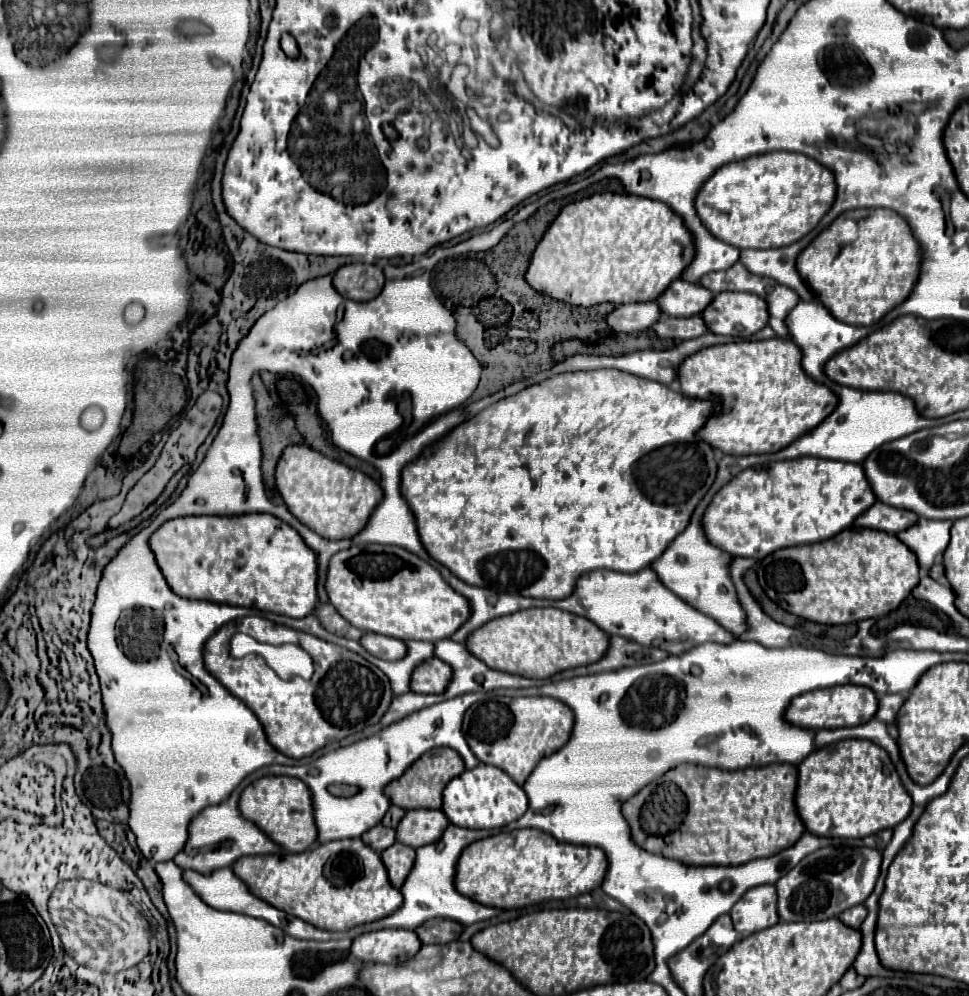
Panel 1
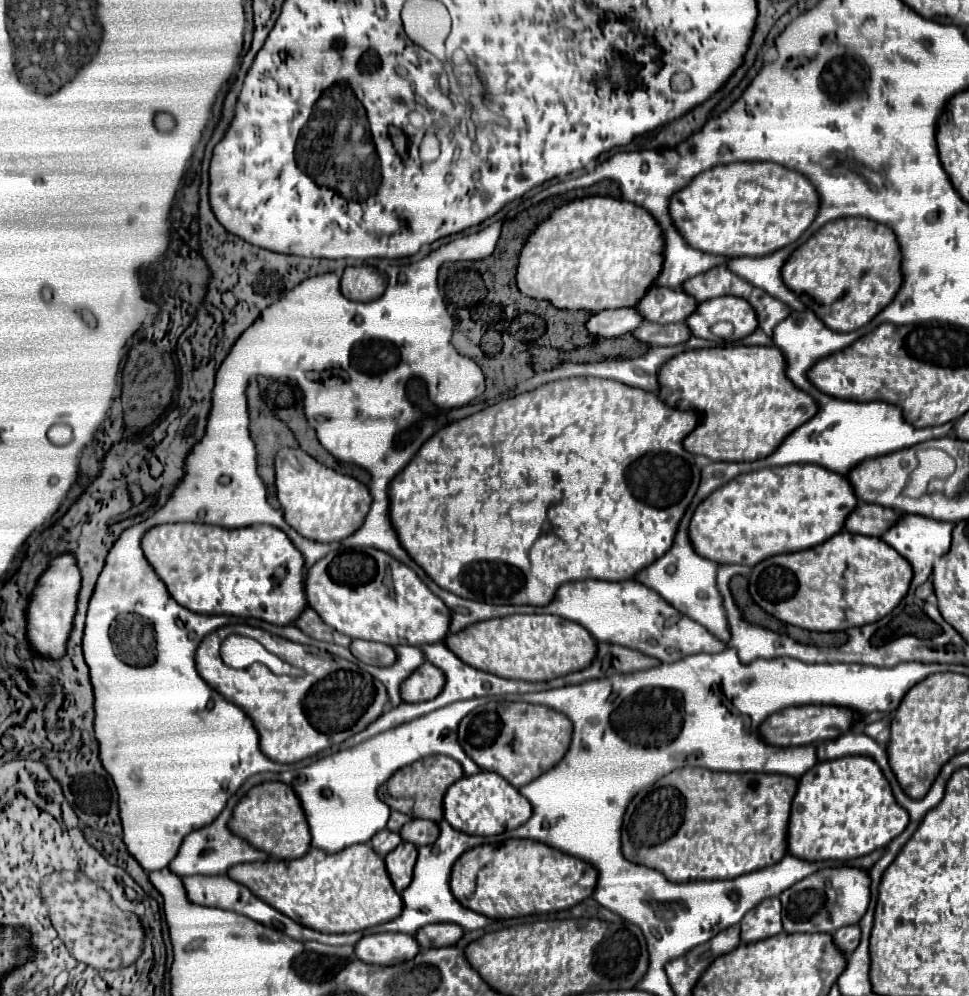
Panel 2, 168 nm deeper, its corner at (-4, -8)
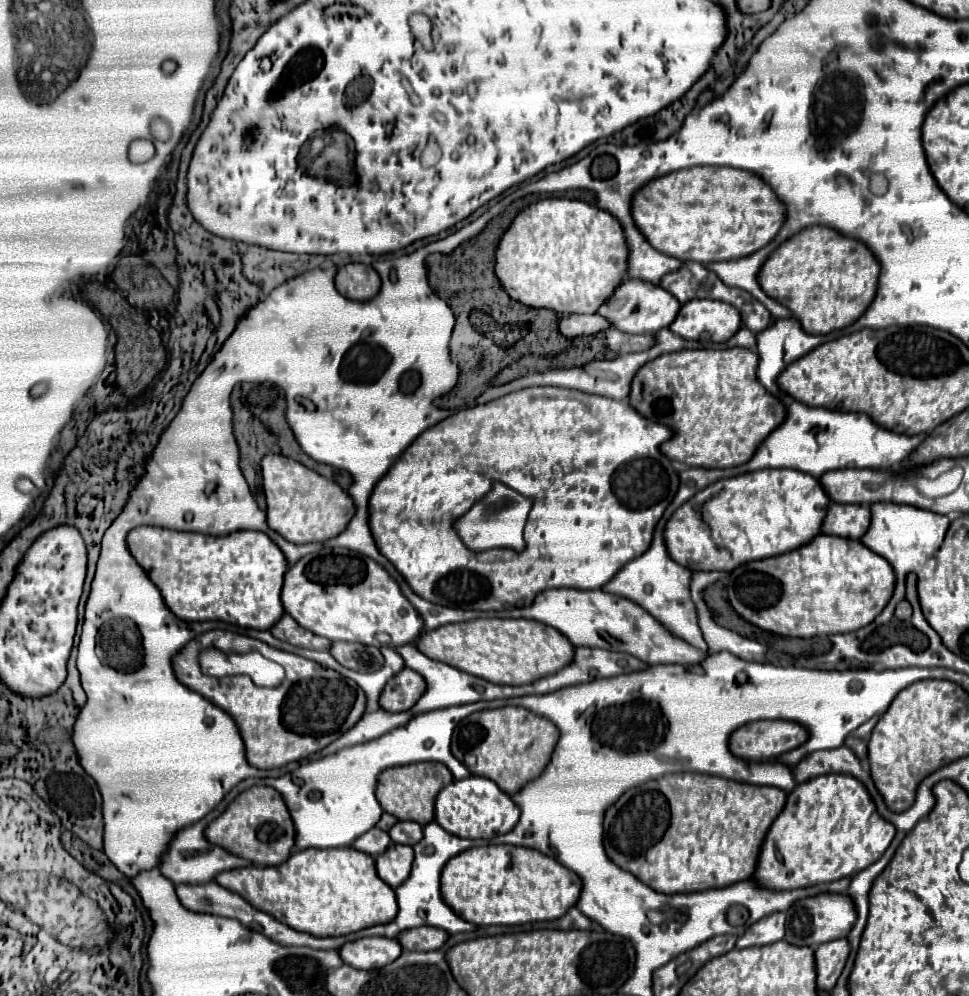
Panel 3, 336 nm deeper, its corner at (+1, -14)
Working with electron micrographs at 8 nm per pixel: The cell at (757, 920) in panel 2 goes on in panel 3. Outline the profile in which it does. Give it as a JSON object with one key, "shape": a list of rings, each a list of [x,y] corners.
{"shape":[[[782,912],[770,914],[762,920],[758,920],[758,924],[752,924],[752,928],[748,928],[744,932],[744,936],[738,938],[736,948],[772,944],[772,942],[782,940],[784,932],[786,932],[786,914],[782,914]]]}

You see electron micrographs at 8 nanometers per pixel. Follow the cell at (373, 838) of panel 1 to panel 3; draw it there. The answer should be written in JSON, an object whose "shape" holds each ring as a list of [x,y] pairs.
{"shape":[[[370,828],[366,834],[362,834],[358,840],[354,840],[352,848],[366,852],[370,856],[378,856],[382,852],[386,852],[386,848],[390,846],[390,836],[386,832],[382,832],[380,828]]]}

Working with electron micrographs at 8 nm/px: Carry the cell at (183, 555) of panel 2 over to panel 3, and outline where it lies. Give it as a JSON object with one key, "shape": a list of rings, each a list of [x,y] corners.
{"shape":[[[138,526],[128,534],[126,542],[130,554],[158,586],[170,612],[180,620],[222,620],[242,628],[270,630],[284,614],[280,590],[288,562],[282,550],[262,532],[246,530],[216,538]]]}

